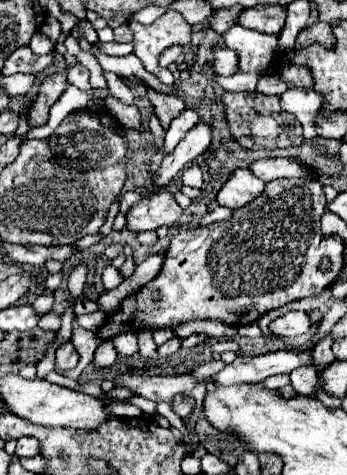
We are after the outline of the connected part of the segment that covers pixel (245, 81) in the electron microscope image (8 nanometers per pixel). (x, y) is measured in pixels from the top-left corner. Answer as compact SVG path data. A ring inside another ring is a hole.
M242 71L228 77L217 76L215 82L223 89L229 92L253 92L256 91L256 85L259 76L254 73L245 73Z

